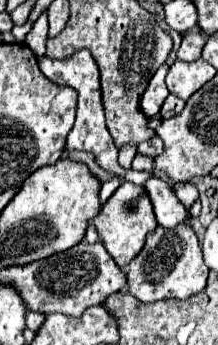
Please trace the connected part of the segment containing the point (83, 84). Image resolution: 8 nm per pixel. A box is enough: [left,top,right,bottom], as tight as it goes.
[38,50,152,186]

